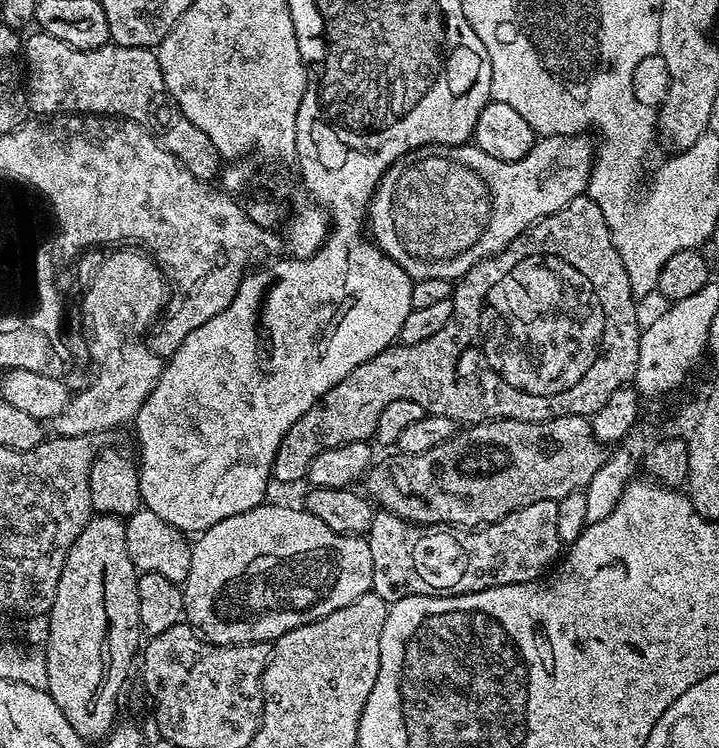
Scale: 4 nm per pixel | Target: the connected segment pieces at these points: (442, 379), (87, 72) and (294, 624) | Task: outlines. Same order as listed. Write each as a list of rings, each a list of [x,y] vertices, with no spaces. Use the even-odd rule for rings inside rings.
[[[586,194],[575,196],[565,208],[541,218],[531,228],[527,228],[518,238],[514,238],[514,242],[506,245],[496,257],[508,266],[508,278],[518,280],[518,286],[524,290],[524,294],[522,294],[524,298],[522,300],[528,300],[528,302],[524,302],[526,318],[522,318],[522,302],[516,304],[518,310],[512,310],[512,318],[508,318],[508,314],[490,312],[490,310],[500,310],[498,308],[500,292],[496,292],[498,296],[490,298],[490,294],[486,294],[480,288],[480,284],[474,280],[474,278],[490,278],[490,261],[486,259],[478,262],[466,275],[461,276],[455,285],[450,297],[452,301],[452,317],[450,322],[446,322],[446,326],[442,326],[442,330],[438,330],[438,334],[434,334],[434,338],[426,338],[426,342],[414,342],[413,344],[396,342],[393,343],[391,348],[383,348],[377,356],[362,362],[362,366],[350,370],[350,374],[346,374],[346,378],[342,378],[342,382],[338,382],[338,386],[331,388],[317,404],[310,406],[310,410],[306,410],[306,414],[302,414],[302,418],[298,418],[298,422],[294,422],[294,426],[290,426],[290,430],[286,430],[286,434],[278,446],[278,454],[272,463],[272,480],[275,483],[292,484],[295,480],[303,481],[308,475],[310,466],[314,463],[314,458],[318,458],[318,454],[322,454],[322,450],[334,450],[334,446],[342,446],[359,440],[371,441],[376,435],[378,418],[382,418],[382,410],[386,410],[386,406],[390,406],[390,402],[398,402],[399,400],[418,402],[418,406],[422,406],[425,413],[433,416],[445,416],[455,420],[457,425],[460,426],[485,424],[488,420],[553,420],[559,416],[587,416],[590,418],[599,408],[606,406],[606,398],[610,398],[610,394],[614,394],[614,390],[627,388],[633,383],[638,370],[641,333],[638,320],[635,318],[638,298],[632,293],[630,278],[626,274],[626,266],[614,246],[612,232],[606,226],[606,218],[602,218],[602,210],[598,210],[598,202],[594,202]],[[514,316],[516,316],[516,320],[520,316],[520,324],[510,322],[510,320],[514,320]]]
[[[39,30],[33,31],[29,40],[22,44],[22,56],[26,61],[26,91],[28,106],[33,113],[52,112],[48,114],[99,114],[101,116],[119,116],[122,120],[132,120],[158,134],[160,145],[170,154],[174,154],[184,167],[194,174],[194,178],[215,181],[222,171],[222,158],[218,146],[210,142],[210,137],[190,118],[182,114],[175,100],[168,93],[168,87],[162,74],[160,59],[151,48],[127,48],[111,42],[94,50],[78,50],[58,38]]]
[[[265,502],[263,504],[259,504],[257,508],[246,510],[242,514],[234,514],[230,518],[226,518],[222,522],[218,522],[214,526],[210,526],[207,528],[207,530],[199,533],[199,535],[195,537],[194,543],[192,544],[190,574],[182,582],[182,587],[184,589],[184,611],[186,613],[187,623],[191,624],[193,628],[199,630],[202,633],[204,639],[211,641],[212,644],[253,644],[254,642],[275,642],[276,639],[282,634],[286,634],[290,630],[294,630],[303,624],[314,622],[318,618],[322,618],[326,614],[330,614],[342,606],[350,606],[350,602],[354,602],[359,598],[359,596],[364,596],[369,592],[372,586],[372,563],[370,562],[370,546],[368,545],[367,539],[365,539],[364,536],[343,536],[342,534],[338,534],[334,530],[330,530],[330,526],[326,526],[326,522],[322,522],[318,518],[314,518],[314,514],[305,512],[299,507],[296,508],[283,508],[283,506],[280,504],[271,504],[271,502]]]

